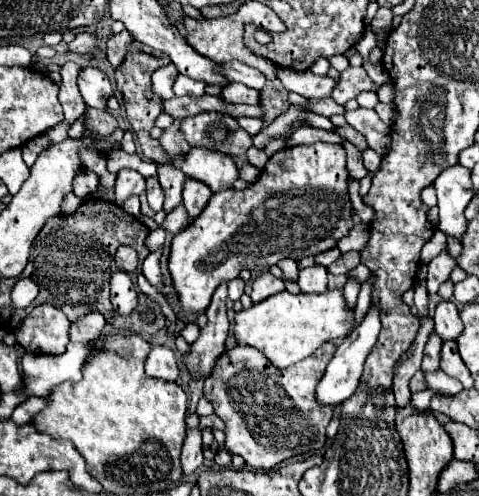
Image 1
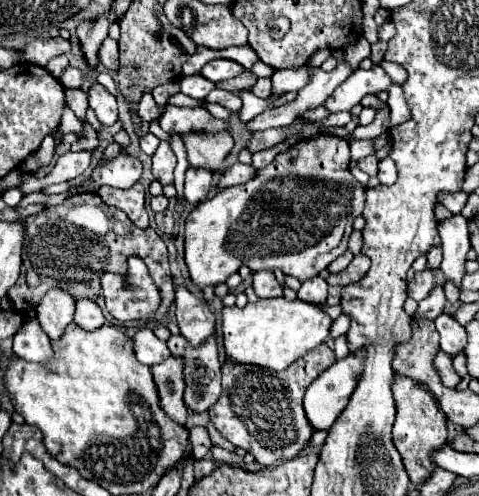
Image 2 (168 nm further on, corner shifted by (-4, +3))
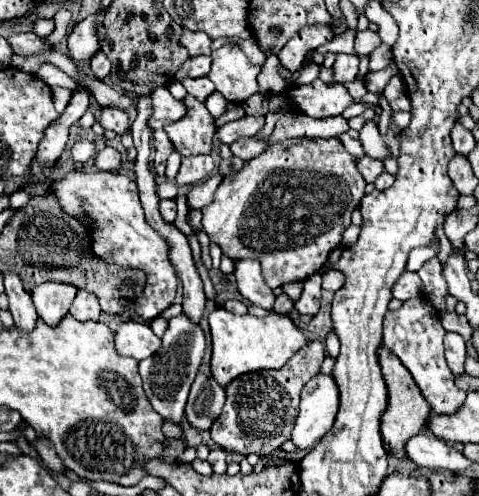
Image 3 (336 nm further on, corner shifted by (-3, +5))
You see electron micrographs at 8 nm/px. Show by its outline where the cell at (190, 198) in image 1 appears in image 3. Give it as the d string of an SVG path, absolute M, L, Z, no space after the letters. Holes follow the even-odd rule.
M197 155L197 157L183 157L181 169L177 173L175 183L179 187L193 187L201 181L205 181L215 169L211 155Z

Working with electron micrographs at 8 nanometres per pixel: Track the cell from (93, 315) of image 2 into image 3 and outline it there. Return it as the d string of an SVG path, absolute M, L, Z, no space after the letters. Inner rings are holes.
M79 291L75 301L71 303L71 311L69 311L77 321L97 321L101 315L99 309L99 301L97 297L93 297L93 293L85 293Z

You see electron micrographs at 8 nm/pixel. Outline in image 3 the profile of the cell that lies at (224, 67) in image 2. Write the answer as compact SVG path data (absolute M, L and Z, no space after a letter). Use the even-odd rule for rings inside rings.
M193 57L187 59L185 65L177 71L175 79L181 81L181 77L205 77L211 71L211 57Z

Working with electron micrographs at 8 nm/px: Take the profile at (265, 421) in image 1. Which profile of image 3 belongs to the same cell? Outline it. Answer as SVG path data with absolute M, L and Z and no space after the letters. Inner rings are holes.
M309 341L309 345L301 347L283 369L277 371L253 371L237 377L227 385L227 401L211 425L213 441L229 451L249 455L257 453L261 457L271 455L281 449L281 445L291 439L293 421L297 417L299 393L305 383L319 373L321 363L325 359L325 345L321 341Z

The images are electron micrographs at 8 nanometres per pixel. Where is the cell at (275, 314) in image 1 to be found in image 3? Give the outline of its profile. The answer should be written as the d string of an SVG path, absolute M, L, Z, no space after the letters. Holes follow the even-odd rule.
M217 307L209 315L211 327L211 341L213 341L213 355L211 355L211 375L223 387L249 371L259 369L281 369L309 339L305 333L295 325L291 315L281 315L269 311L265 317L253 315L235 315L225 307Z

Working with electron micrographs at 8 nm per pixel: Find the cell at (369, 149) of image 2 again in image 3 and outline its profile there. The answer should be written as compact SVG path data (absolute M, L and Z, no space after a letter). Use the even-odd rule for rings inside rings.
M395 111L391 117L391 125L395 125L399 131L403 131L411 120L411 113L409 111Z

